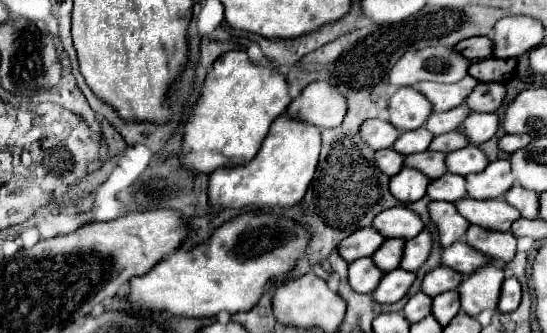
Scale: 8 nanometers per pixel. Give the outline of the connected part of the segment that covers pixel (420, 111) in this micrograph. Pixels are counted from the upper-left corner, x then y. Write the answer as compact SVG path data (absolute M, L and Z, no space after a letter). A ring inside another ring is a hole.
M400 87L388 103L388 121L402 133L422 127L430 113L432 105L414 87Z

